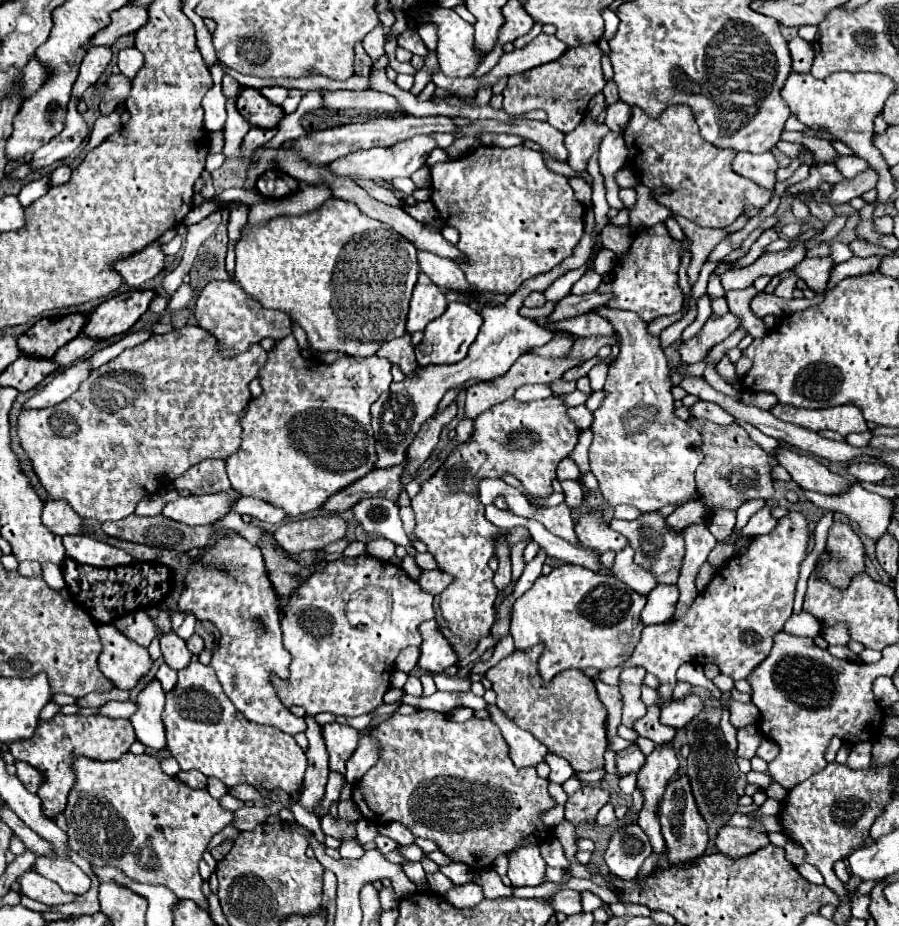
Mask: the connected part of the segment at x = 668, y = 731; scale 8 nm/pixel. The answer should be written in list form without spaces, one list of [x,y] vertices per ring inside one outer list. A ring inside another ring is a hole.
[[[650,706],[646,716],[640,718],[636,724],[634,724],[634,730],[644,736],[644,738],[650,738],[652,742],[656,742],[658,746],[660,744],[670,744],[674,740],[674,736],[678,734],[676,728],[672,726],[666,726],[660,722],[660,710],[656,706]]]

